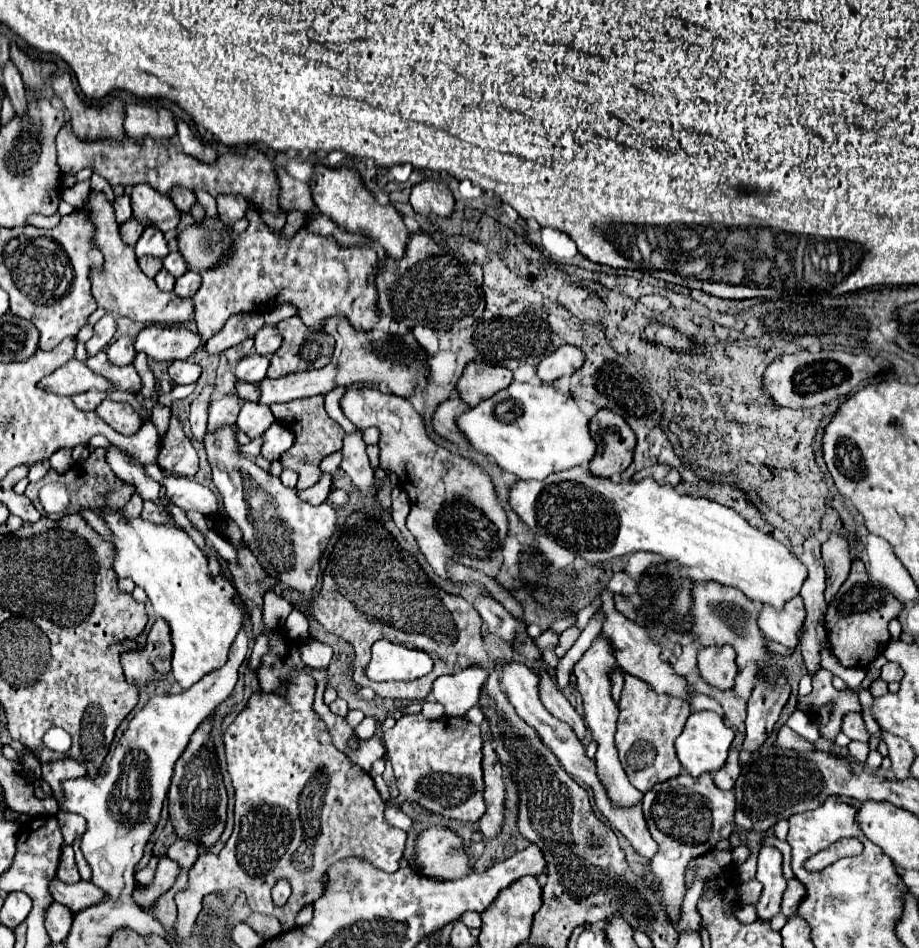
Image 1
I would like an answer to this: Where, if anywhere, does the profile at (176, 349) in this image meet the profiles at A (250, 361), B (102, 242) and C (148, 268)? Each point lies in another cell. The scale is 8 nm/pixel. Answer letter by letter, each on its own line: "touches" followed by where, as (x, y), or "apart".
A: apart
B: touches (167, 325)
C: apart

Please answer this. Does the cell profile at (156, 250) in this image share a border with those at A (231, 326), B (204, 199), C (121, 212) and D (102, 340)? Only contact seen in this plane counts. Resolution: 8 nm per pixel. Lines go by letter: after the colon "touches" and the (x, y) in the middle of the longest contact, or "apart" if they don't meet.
A: apart
B: apart
C: apart
D: apart

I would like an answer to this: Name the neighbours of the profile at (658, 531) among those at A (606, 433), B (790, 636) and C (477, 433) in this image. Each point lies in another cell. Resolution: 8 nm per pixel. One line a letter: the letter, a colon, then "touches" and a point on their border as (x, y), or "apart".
A: touches (596, 474)
B: touches (783, 606)
C: touches (552, 473)

